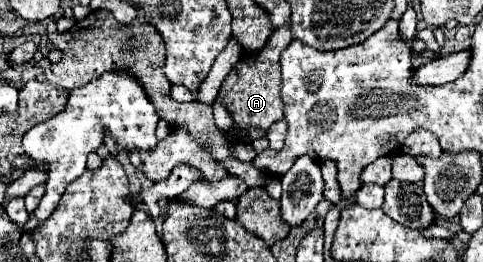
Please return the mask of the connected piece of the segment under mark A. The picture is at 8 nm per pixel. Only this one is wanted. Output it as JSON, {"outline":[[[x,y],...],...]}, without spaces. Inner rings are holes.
{"outline":[[[290,19],[272,33],[262,51],[250,53],[238,61],[234,71],[224,79],[220,97],[226,109],[232,113],[236,125],[236,137],[242,137],[250,127],[268,129],[272,123],[282,119],[282,99],[280,99],[280,53],[290,45],[292,29]]]}

